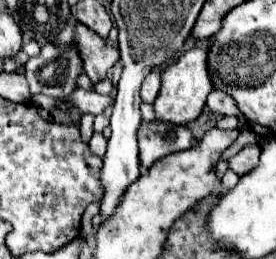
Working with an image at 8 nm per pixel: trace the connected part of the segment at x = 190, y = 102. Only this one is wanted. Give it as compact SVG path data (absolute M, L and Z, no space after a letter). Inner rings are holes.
M196 45L194 49L182 53L172 65L168 65L162 71L162 87L156 97L154 105L154 121L170 123L170 125L188 125L190 121L196 121L206 105L206 97L212 91L212 81L206 71L206 57L208 45Z

